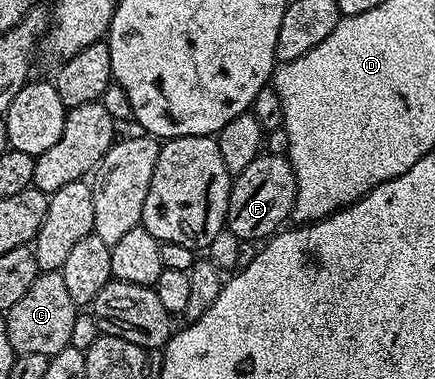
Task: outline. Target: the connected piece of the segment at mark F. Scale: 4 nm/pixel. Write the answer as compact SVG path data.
M261 153L231 180L226 230L234 233L241 241L266 240L292 218L296 197L297 181L290 159L286 155Z

